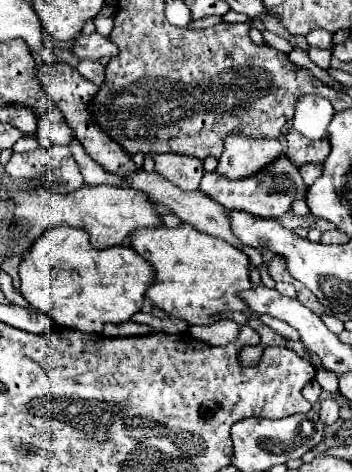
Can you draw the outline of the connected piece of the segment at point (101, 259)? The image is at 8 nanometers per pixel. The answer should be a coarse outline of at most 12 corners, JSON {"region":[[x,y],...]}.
{"region":[[70,225],[26,251],[20,293],[60,327],[140,311],[154,269]]}

